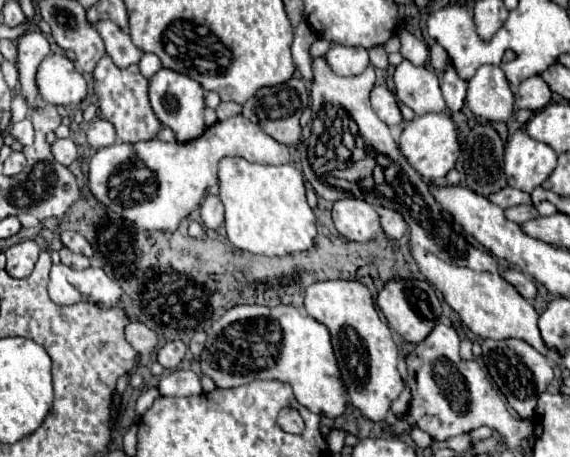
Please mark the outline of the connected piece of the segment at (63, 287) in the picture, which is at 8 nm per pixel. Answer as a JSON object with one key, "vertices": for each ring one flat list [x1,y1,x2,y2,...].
{"vertices":[[59,263,53,265,51,269,49,297,59,305,89,301,89,303,113,307,121,297,121,287,113,279,109,279,103,269,89,267,77,271]]}

